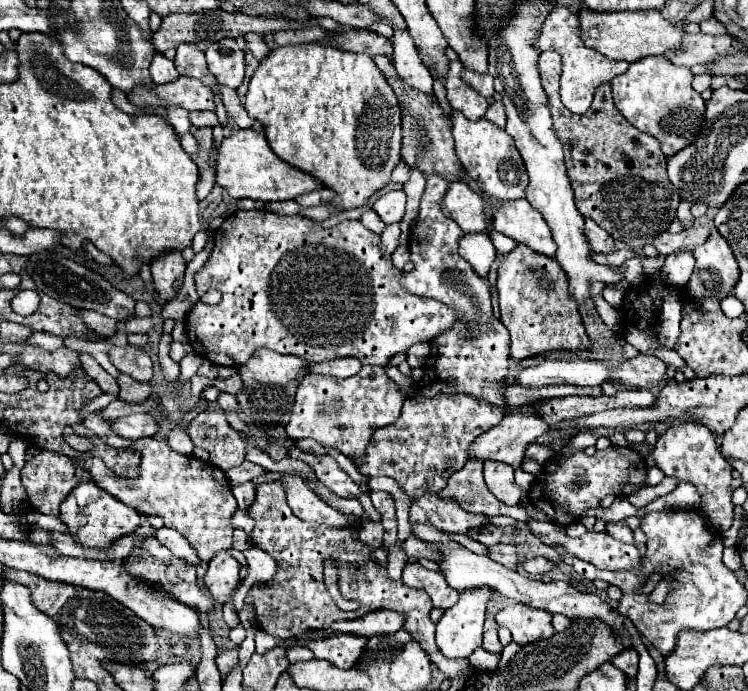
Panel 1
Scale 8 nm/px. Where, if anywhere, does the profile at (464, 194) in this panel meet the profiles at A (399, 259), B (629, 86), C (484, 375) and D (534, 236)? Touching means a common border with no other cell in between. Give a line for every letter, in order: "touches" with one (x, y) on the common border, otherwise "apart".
A: apart
B: apart
C: touches (447, 215)
D: touches (494, 212)

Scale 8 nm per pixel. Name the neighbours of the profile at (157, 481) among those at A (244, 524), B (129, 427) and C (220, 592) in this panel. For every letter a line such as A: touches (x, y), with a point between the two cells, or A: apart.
A: touches (231, 518)
B: touches (143, 437)
C: touches (217, 552)

